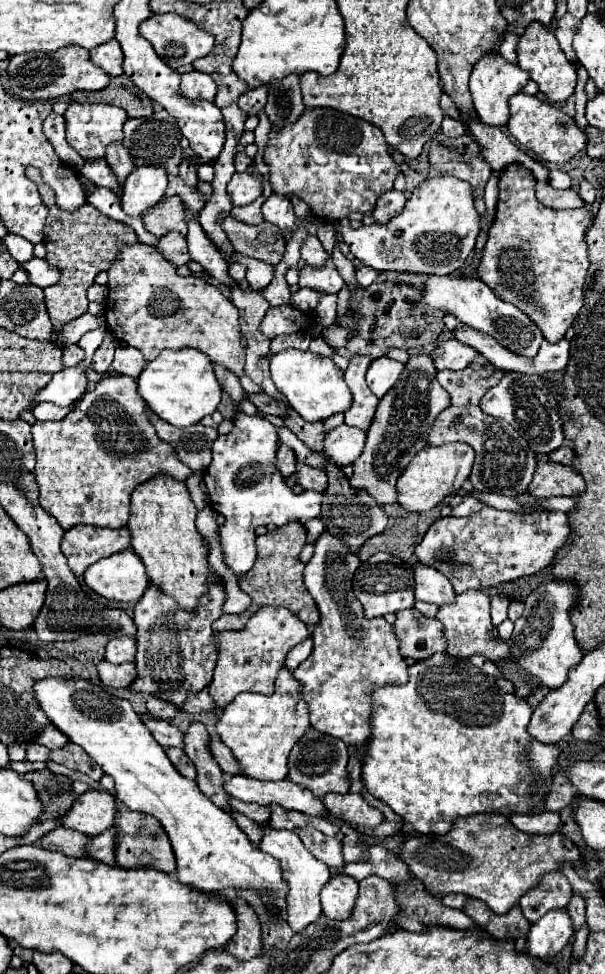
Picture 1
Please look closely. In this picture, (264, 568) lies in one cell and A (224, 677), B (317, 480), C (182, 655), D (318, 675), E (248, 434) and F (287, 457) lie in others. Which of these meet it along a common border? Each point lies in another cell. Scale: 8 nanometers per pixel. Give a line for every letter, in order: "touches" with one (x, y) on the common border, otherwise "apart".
A: touches (258, 609)
B: apart
C: touches (214, 621)
D: touches (310, 595)
E: touches (255, 560)
F: apart

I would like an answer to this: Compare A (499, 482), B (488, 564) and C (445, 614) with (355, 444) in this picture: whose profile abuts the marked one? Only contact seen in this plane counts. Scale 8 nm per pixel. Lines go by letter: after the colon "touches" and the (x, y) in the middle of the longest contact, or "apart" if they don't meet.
A: apart
B: apart
C: apart

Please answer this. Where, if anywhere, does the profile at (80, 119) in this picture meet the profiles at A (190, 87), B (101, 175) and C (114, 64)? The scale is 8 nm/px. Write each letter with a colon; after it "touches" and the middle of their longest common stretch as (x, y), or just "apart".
A: apart
B: touches (95, 158)
C: apart

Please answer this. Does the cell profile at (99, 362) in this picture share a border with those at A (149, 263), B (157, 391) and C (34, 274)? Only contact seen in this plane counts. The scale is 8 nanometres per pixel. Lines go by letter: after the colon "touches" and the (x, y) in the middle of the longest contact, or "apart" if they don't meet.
A: touches (113, 334)
B: apart
C: apart

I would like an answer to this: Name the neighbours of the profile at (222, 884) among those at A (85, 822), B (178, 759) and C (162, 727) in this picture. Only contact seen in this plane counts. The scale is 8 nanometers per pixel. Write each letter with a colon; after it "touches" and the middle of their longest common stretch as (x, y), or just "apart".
A: touches (115, 798)
B: touches (176, 768)
C: touches (151, 733)

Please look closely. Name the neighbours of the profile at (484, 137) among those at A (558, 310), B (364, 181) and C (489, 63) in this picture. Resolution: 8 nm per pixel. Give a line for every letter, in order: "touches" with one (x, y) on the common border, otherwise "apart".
A: touches (523, 165)
B: apart
C: touches (484, 124)

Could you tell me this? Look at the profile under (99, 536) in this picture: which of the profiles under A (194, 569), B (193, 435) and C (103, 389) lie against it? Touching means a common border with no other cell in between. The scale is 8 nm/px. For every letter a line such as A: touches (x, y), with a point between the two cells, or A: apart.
A: touches (130, 534)
B: apart
C: touches (95, 525)

